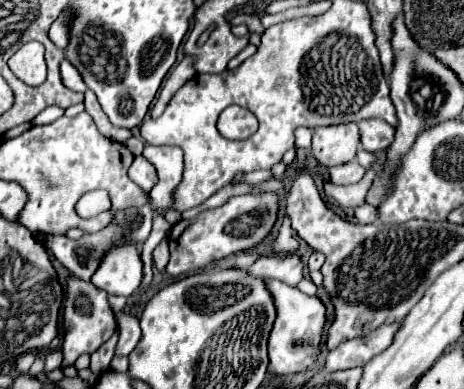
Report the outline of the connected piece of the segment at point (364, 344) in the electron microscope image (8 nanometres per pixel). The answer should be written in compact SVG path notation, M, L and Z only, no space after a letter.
M402 322L384 324L366 336L358 336L358 338L342 342L338 348L330 350L330 354L326 358L326 370L336 372L336 370L364 366L370 358L384 352L394 342L394 336L400 330L400 326L402 326Z

